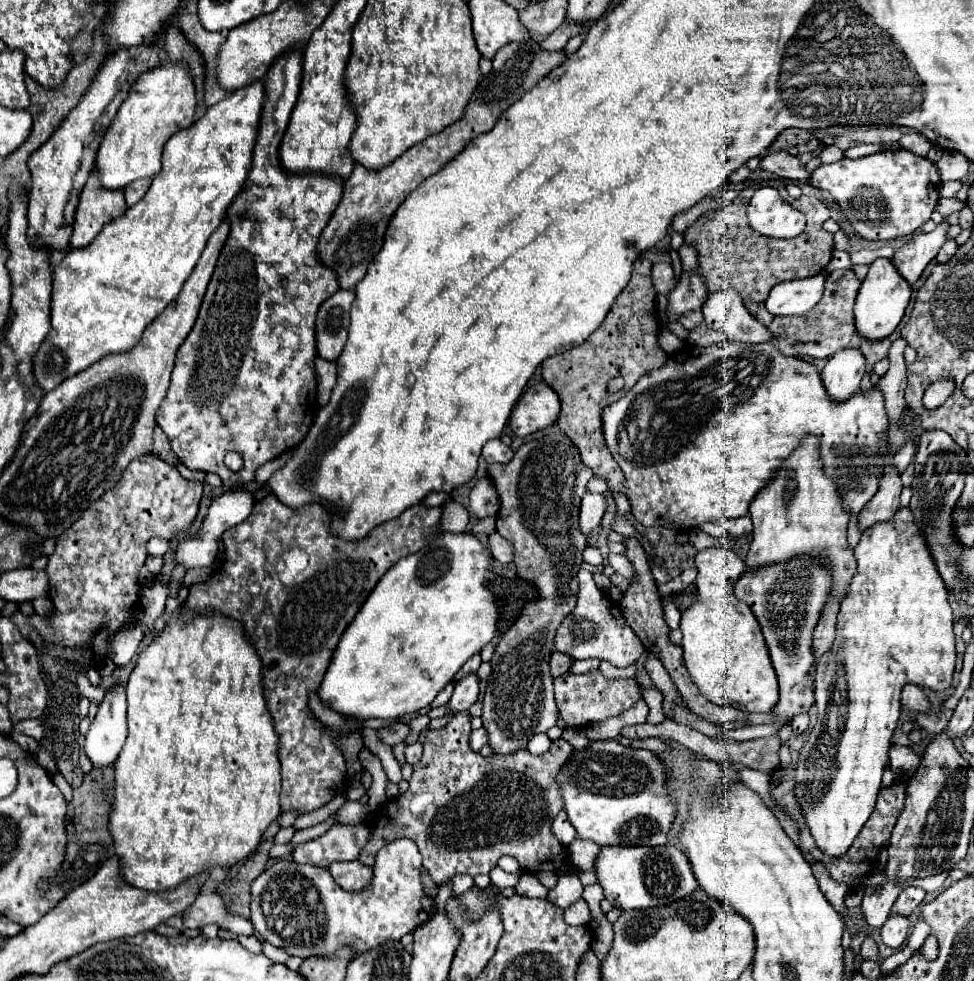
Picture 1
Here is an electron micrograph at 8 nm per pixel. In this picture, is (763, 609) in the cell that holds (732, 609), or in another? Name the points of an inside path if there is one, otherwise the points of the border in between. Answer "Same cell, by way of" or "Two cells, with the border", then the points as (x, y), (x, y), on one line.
Two cells, with the border (745, 573), (736, 582), (734, 594), (740, 602), (745, 602), (752, 609), (754, 616), (756, 616), (760, 623), (774, 670), (776, 670), (779, 687)

